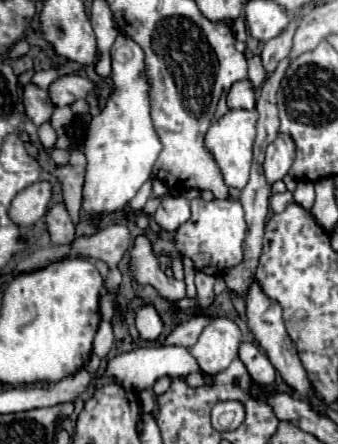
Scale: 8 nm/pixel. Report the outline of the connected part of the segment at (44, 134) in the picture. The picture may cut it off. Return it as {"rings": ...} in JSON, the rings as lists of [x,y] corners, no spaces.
{"rings":[[[45,122],[45,124],[39,126],[39,140],[41,140],[41,144],[43,144],[45,150],[49,150],[49,152],[53,150],[53,146],[55,146],[55,138],[57,138],[57,134],[55,134],[55,130],[51,128],[49,122]]]}

